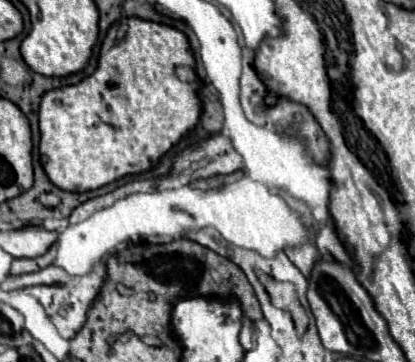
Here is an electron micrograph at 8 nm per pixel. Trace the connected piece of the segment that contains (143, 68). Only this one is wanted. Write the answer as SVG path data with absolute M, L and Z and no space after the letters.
M124 18L116 22L102 44L96 72L74 86L56 88L42 96L40 160L52 184L68 192L90 192L124 176L152 170L158 160L182 140L182 136L194 130L202 114L198 84L182 82L176 76L178 66L196 68L188 38L180 30L140 18Z

